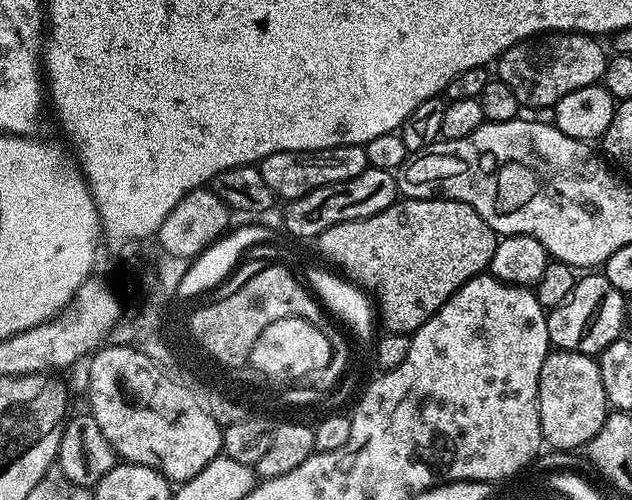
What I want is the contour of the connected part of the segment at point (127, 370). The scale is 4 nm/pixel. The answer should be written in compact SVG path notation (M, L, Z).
M108 343L97 348L90 360L90 412L117 458L157 469L169 481L183 483L221 456L222 427L211 417L205 402L187 384L164 373L140 349Z

